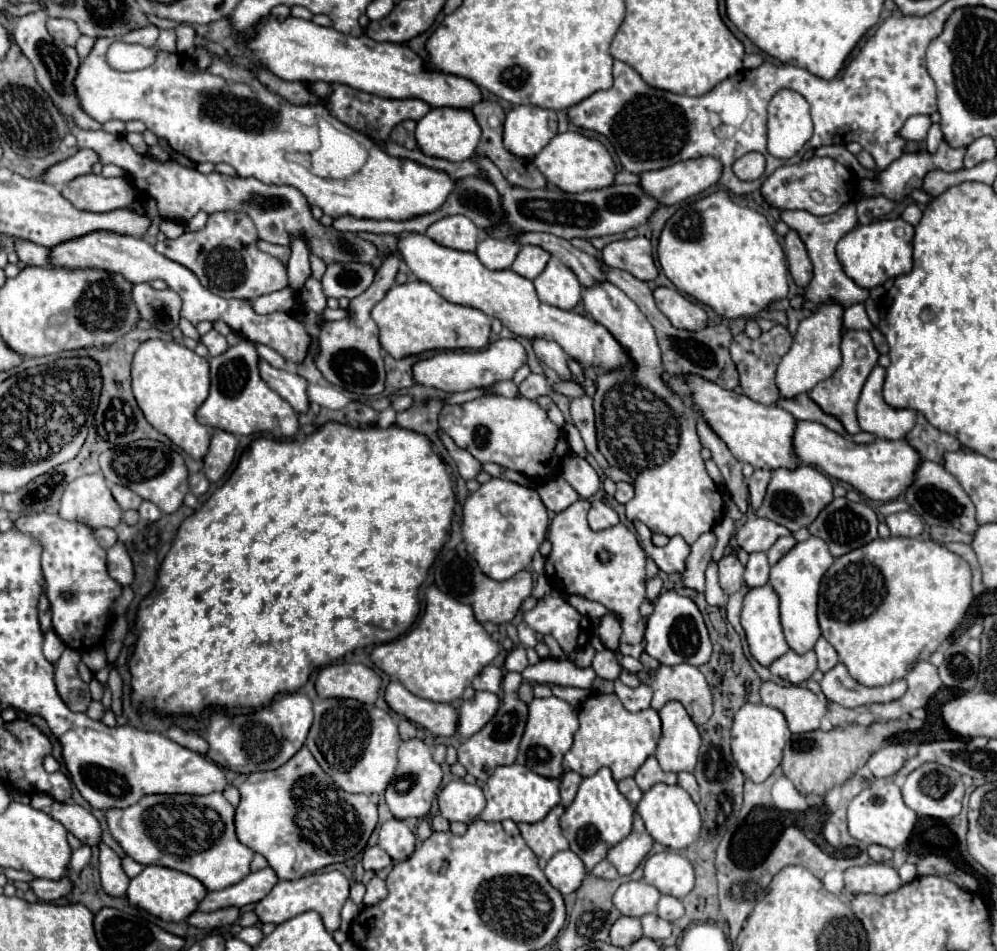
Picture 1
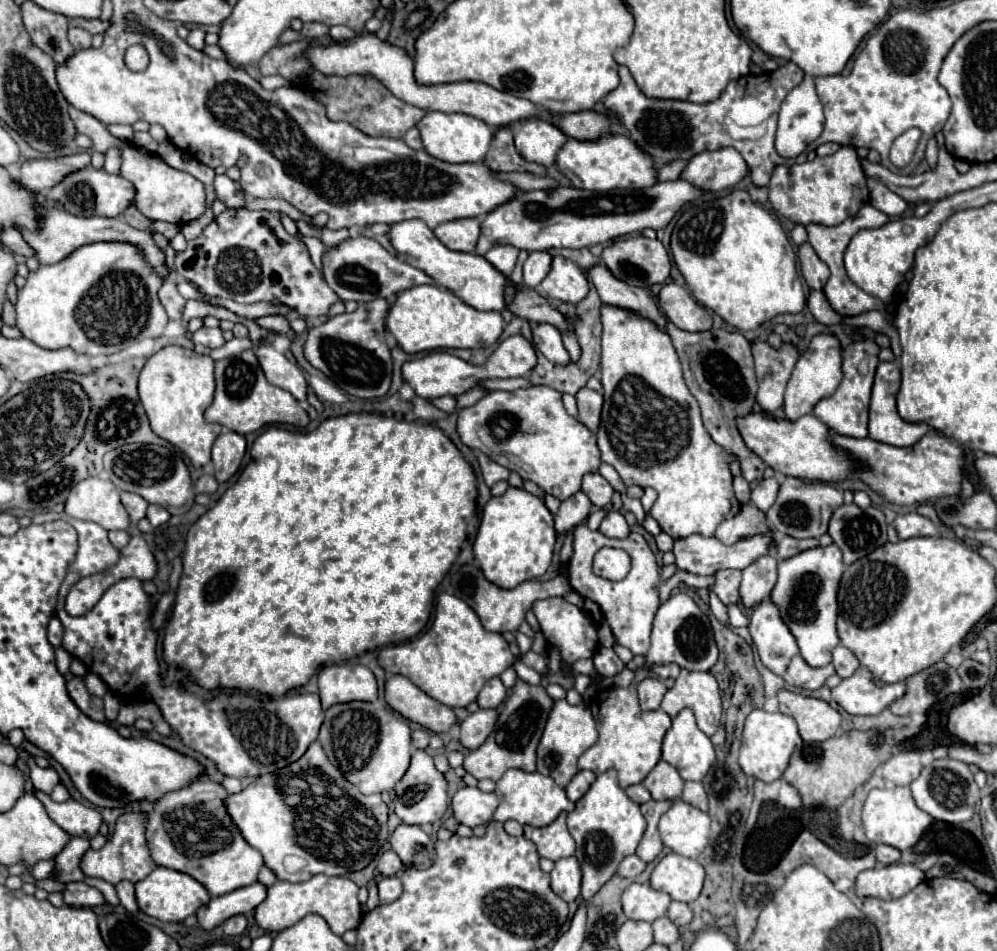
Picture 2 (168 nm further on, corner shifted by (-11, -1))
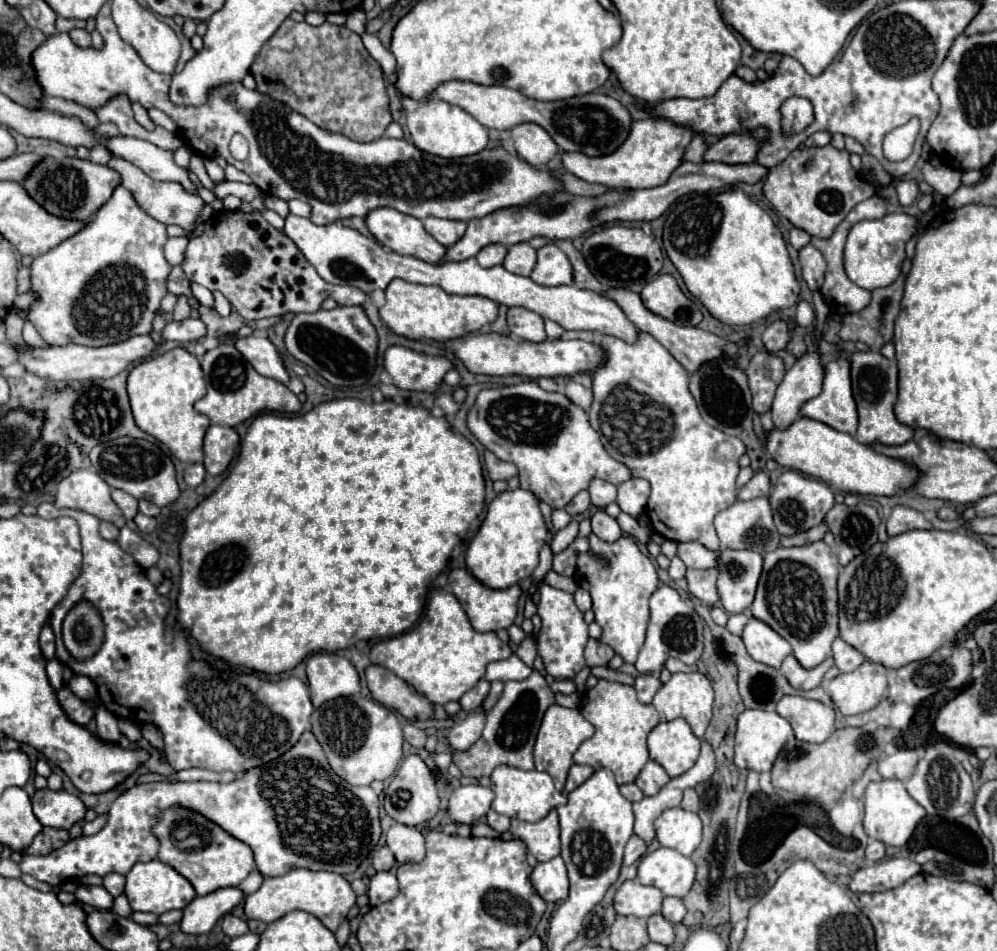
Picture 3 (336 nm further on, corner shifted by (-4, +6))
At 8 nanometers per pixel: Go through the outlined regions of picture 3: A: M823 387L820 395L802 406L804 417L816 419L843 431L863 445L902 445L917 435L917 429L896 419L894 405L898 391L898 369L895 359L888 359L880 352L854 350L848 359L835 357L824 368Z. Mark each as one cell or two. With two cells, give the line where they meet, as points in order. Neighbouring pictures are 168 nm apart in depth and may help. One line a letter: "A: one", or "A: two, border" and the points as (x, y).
A: two, border (849, 358), (851, 391), (858, 417), (855, 437)

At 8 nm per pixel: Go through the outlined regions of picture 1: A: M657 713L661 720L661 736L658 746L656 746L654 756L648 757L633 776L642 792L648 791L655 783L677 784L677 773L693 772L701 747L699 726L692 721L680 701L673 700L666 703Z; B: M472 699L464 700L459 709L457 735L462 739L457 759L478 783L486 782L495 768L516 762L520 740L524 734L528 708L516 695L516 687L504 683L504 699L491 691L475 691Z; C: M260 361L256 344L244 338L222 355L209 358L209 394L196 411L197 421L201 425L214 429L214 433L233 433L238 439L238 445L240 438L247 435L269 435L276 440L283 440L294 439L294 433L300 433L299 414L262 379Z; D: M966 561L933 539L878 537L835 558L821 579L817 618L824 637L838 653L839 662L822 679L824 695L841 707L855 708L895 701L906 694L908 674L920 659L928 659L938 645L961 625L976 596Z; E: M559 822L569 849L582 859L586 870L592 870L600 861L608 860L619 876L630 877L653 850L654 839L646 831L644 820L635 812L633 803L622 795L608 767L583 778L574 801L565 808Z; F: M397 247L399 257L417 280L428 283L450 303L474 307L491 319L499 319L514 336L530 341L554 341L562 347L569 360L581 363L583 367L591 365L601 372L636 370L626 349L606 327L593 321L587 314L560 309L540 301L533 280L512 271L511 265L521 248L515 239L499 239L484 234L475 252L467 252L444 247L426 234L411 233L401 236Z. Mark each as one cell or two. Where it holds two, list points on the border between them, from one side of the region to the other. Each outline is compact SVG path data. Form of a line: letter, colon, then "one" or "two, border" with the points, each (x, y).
A: two, border (655, 755), (655, 759), (661, 768), (676, 773)
B: two, border (501, 698), (500, 704), (493, 715), (476, 732), (462, 739)
C: one
D: two, border (839, 662), (865, 686), (878, 686), (898, 678), (907, 678)
E: two, border (635, 812), (632, 816), (631, 830), (606, 852), (605, 859)
F: two, border (475, 252), (474, 254), (477, 258), (490, 269), (511, 268)

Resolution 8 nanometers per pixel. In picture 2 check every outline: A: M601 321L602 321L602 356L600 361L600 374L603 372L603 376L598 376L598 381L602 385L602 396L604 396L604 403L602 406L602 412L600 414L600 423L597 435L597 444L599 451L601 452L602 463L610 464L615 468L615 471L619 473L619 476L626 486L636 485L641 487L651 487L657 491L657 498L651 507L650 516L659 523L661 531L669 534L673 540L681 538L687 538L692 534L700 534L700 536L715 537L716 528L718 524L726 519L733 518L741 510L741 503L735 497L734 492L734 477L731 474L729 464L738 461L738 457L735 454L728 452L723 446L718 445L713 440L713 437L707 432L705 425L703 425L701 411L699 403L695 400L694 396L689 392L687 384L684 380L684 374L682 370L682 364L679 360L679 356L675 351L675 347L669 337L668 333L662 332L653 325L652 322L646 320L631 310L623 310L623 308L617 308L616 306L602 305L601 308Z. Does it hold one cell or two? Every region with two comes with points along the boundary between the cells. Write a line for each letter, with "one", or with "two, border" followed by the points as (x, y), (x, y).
A: one

